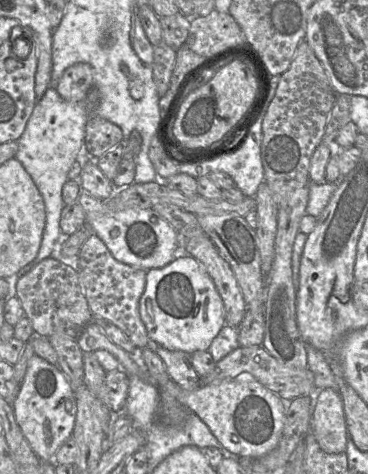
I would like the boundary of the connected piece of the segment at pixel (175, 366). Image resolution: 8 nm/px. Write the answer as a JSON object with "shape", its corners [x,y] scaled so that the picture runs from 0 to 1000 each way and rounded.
{"shape":[[[405,719],[399,734],[418,738],[440,757],[459,797],[503,823],[527,823],[543,812],[543,795],[519,768],[519,747],[457,738]]]}

